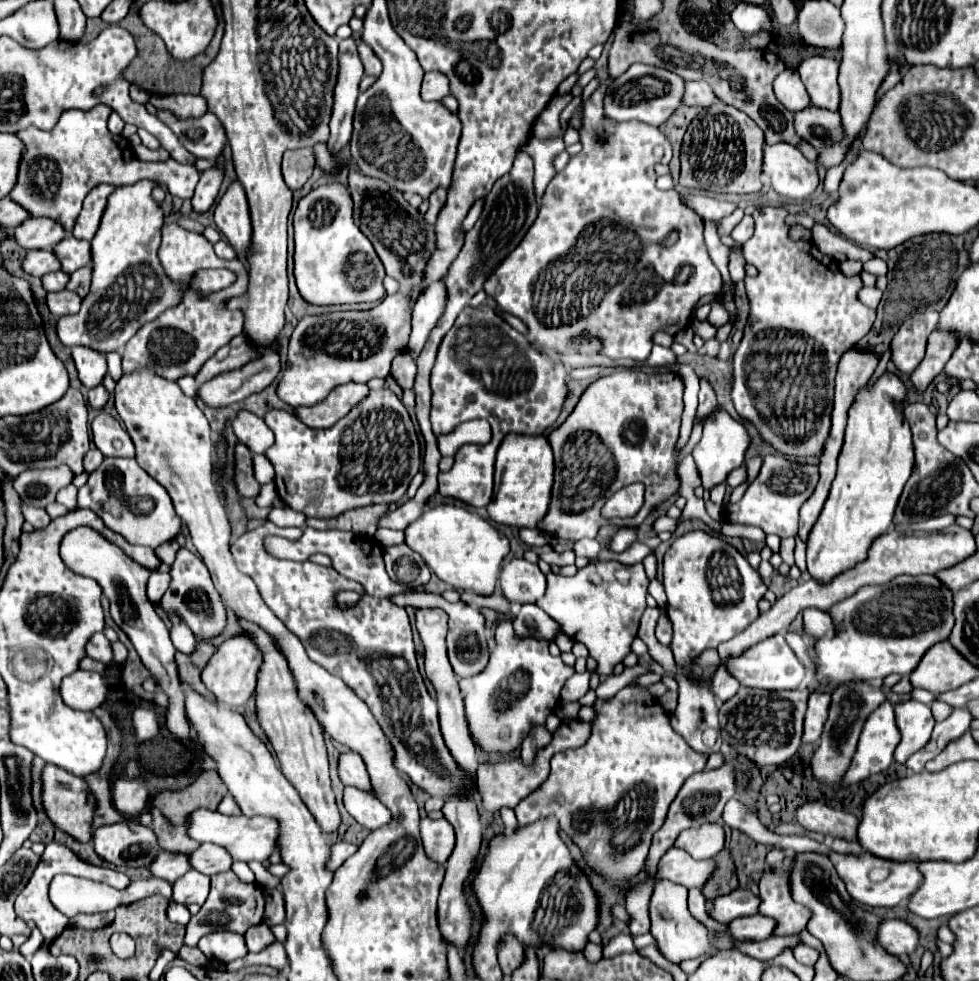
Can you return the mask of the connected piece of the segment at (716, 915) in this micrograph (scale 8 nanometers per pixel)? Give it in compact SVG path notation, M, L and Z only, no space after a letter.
M736 888L732 890L730 894L724 894L724 896L718 896L714 898L712 902L712 908L708 910L708 916L716 922L730 922L738 916L750 916L750 914L756 914L758 912L758 896L754 896L752 892L748 890L742 890L742 888Z

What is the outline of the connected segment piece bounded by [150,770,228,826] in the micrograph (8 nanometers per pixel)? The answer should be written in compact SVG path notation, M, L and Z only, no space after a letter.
M210 770L202 772L196 782L182 790L164 790L154 794L150 798L150 804L156 806L168 818L170 824L180 826L194 808L216 810L226 794L226 786L218 778L218 774Z

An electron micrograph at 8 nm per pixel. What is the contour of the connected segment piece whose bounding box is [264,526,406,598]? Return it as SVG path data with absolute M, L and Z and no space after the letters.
M310 526L304 528L304 534L300 540L286 540L286 538L278 538L278 536L266 536L264 538L264 546L266 552L274 558L284 558L284 560L294 560L294 562L302 562L308 560L314 552L322 552L326 556L332 558L332 568L338 570L342 576L356 580L360 584L364 584L364 590L372 596L378 598L388 598L392 594L400 594L406 592L406 586L390 580L390 576L384 570L384 560L382 560L382 544L376 538L362 538L362 536L354 536L350 532L340 532L340 530L314 530Z

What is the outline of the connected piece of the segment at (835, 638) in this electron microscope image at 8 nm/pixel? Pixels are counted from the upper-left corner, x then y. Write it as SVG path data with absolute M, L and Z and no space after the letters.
M898 576L882 586L866 586L854 596L834 604L828 614L836 624L836 632L818 638L812 648L812 656L816 664L816 676L838 686L854 680L868 682L874 678L886 678L888 674L910 674L924 652L932 644L946 640L950 628L954 626L952 592L942 588L936 576Z

